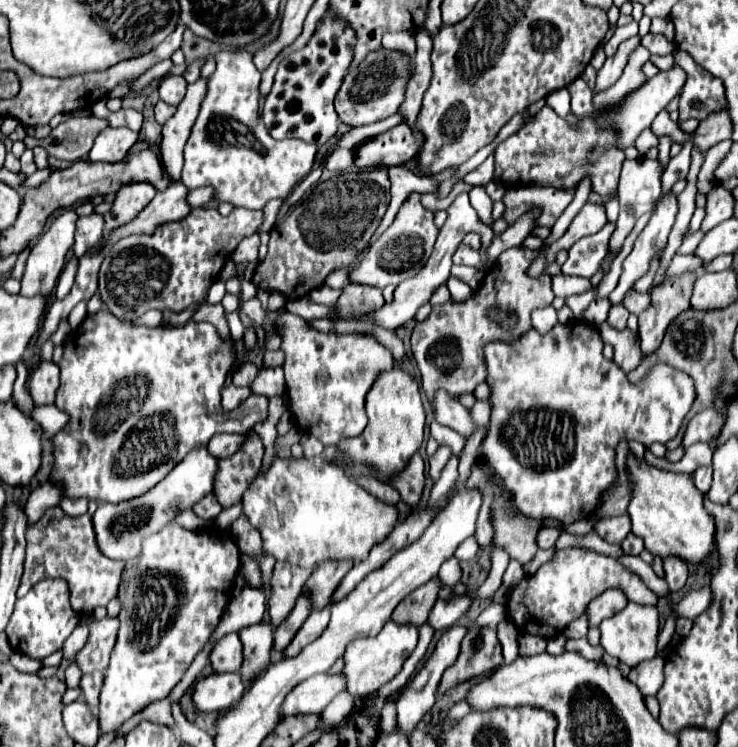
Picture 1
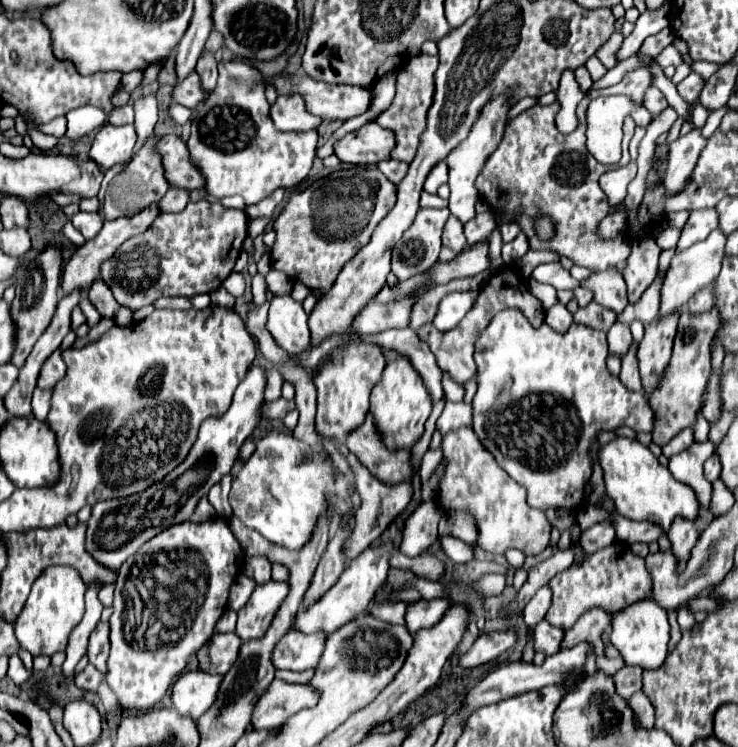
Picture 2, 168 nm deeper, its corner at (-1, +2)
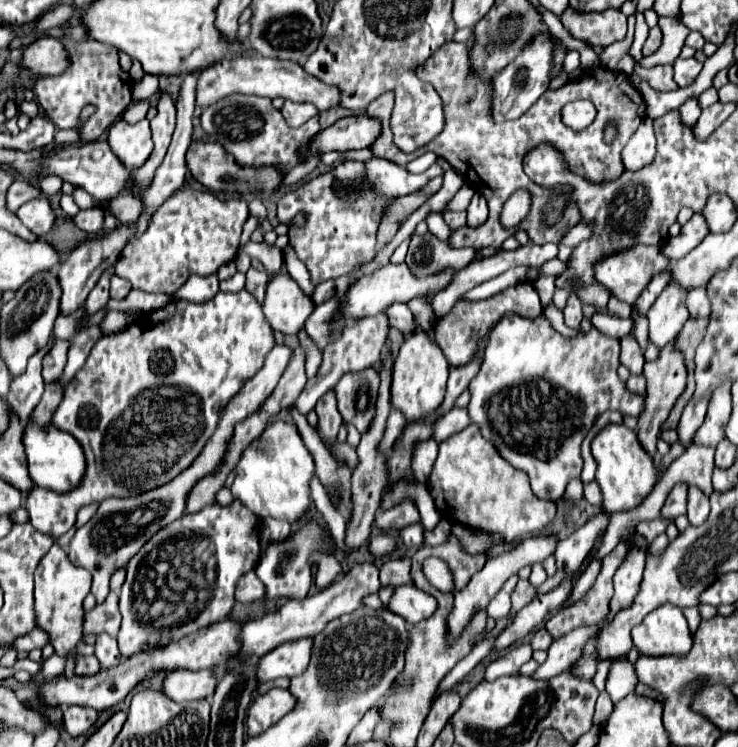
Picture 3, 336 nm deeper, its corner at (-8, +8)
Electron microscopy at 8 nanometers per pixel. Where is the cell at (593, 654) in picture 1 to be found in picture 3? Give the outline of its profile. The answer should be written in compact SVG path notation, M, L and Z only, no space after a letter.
M540 627L536 633L534 633L534 637L532 637L532 641L530 641L530 645L532 645L532 649L548 649L550 645L552 645L552 635L546 631L546 627Z

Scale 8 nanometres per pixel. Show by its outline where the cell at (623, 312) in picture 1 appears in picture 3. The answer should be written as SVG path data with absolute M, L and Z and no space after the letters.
M624 335L620 339L620 363L626 365L630 369L632 375L640 375L642 373L642 365L644 365L644 353L640 349L640 345L636 343L636 339L632 335Z

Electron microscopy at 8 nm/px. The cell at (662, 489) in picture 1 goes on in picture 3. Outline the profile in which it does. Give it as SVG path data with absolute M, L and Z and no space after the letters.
M606 425L592 441L592 455L598 463L596 481L604 495L602 505L606 513L636 509L660 481L658 463L640 445L636 431L630 431L626 425Z

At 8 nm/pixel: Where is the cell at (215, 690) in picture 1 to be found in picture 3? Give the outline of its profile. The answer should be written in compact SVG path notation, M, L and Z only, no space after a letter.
M174 669L164 679L164 693L176 703L196 701L210 697L216 685L218 679L212 669L202 669L202 671Z

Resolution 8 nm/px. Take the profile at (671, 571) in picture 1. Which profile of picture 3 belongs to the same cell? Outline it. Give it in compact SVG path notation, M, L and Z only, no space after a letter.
M690 487L688 489L688 511L686 511L690 525L702 525L708 519L708 513L710 513L710 505L708 505L706 495L698 487Z

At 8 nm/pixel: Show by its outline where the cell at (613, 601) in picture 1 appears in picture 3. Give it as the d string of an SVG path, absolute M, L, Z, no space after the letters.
M588 625L588 627L578 627L568 635L556 639L548 649L548 659L534 671L532 677L548 679L568 671L570 665L576 661L576 657L580 657L588 639L594 637L596 633L598 633L598 625Z

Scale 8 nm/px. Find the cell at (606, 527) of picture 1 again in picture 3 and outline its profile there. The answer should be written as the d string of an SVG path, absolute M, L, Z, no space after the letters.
M604 513L594 515L582 525L578 531L574 531L568 539L562 539L556 547L556 565L562 571L576 571L590 549L594 547L596 539L606 533L608 517Z

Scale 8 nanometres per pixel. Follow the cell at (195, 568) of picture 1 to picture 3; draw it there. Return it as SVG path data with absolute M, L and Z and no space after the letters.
M240 501L228 507L208 505L160 529L126 565L126 581L120 591L122 627L118 633L122 659L178 643L202 627L228 619L238 579L254 569L258 561L258 517Z

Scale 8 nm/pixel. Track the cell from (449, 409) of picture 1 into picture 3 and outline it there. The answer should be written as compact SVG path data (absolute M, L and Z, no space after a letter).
M396 303L396 305L390 305L386 309L388 317L390 317L390 325L396 327L402 335L412 335L412 333L418 333L422 331L420 325L416 325L416 319L412 315L412 311L404 305L404 303Z

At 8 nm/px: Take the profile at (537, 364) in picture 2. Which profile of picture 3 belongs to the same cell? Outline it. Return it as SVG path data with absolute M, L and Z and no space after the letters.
M508 313L490 331L482 367L468 387L472 393L468 413L472 421L480 425L482 435L488 441L496 443L500 455L512 467L528 473L530 487L538 499L558 501L564 495L570 479L580 477L580 445L598 415L602 415L604 411L620 411L622 415L640 417L640 413L644 411L644 395L628 391L626 383L620 381L616 373L620 365L618 355L618 341L604 335L596 327L590 327L590 331L578 337L562 337L542 315L538 319L526 319L516 313Z

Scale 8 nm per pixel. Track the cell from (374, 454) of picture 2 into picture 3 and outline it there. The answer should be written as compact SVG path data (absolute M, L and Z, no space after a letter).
M374 367L362 369L360 373L348 373L340 379L334 393L338 399L338 411L348 425L354 425L360 433L366 433L376 415L378 399L378 373Z

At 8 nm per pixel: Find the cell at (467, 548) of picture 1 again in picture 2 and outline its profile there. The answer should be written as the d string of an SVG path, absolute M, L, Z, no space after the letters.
M439 535L437 537L437 543L441 547L441 551L453 559L455 563L467 563L473 559L473 547L463 543L461 539L453 537L453 535Z

